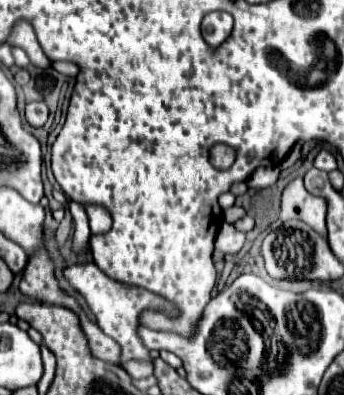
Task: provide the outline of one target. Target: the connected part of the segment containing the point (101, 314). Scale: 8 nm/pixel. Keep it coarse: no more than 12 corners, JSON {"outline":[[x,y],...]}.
{"outline":[[94,262],[64,270],[124,360],[150,360],[136,328],[164,298],[108,278]]}

